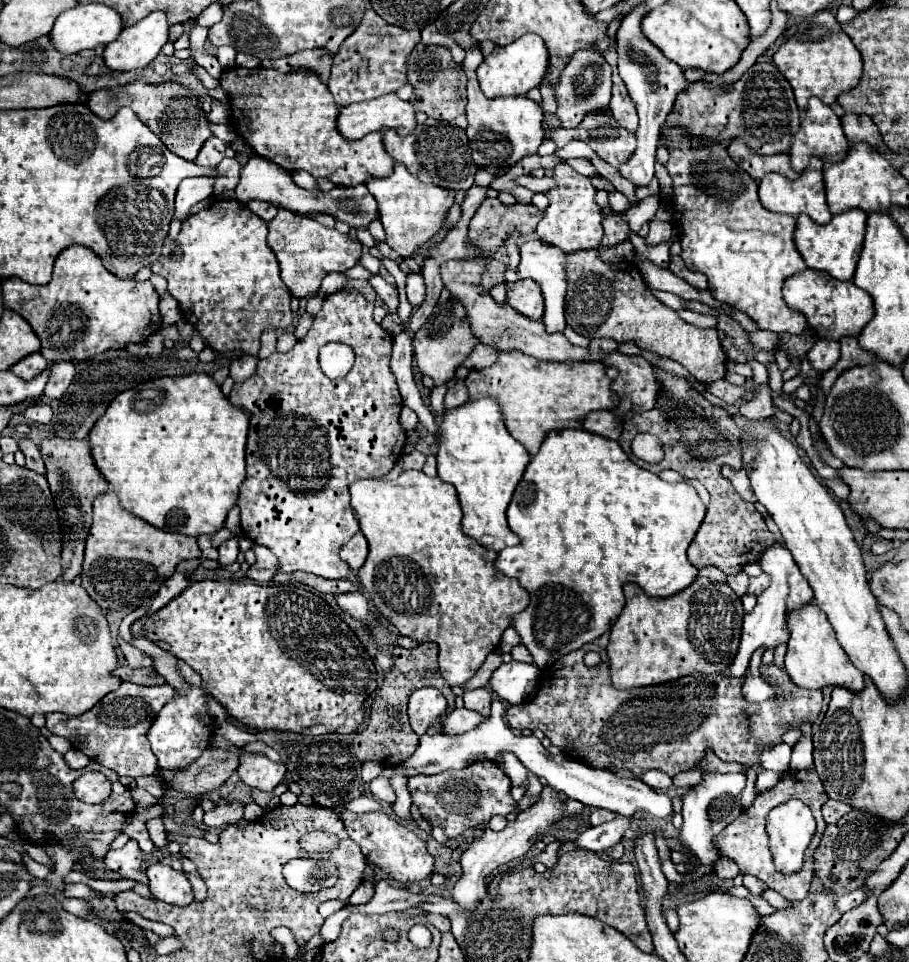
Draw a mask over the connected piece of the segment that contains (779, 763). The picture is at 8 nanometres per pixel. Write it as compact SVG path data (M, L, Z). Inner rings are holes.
M787 744L767 746L767 750L763 750L761 768L775 770L775 772L787 772L789 756L791 756L791 746L787 746Z

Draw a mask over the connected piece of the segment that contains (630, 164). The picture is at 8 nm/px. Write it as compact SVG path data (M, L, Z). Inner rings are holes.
M635 6L635 10L629 10L629 14L623 18L623 24L617 32L617 54L619 54L619 74L629 90L629 96L637 104L639 112L639 128L635 132L637 136L637 150L627 160L625 166L619 166L619 174L633 182L635 186L645 186L651 182L655 170L655 150L659 146L659 134L665 118L669 116L673 102L679 92L687 88L687 82L683 78L683 70L667 60L661 50L651 44L645 34L641 32L641 20L649 14L647 6Z

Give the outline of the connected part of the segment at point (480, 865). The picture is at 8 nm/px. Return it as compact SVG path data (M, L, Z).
M546 786L541 791L541 800L531 806L529 810L517 814L517 818L513 822L509 822L505 826L505 830L501 832L493 832L493 830L485 830L485 836L477 842L473 842L461 856L461 868L463 868L463 876L459 878L459 882L455 884L451 896L453 900L461 906L461 908L467 908L467 910L473 910L481 900L483 896L487 894L487 880L491 876L491 872L495 874L499 870L499 866L507 866L511 864L513 860L519 860L523 858L529 848L533 846L533 842L537 842L539 834L547 832L549 828L555 826L555 822L559 822L559 818L565 818L565 816L577 816L577 814L583 814L583 804L581 802L575 802L575 800L567 800L567 802L561 802L557 798L557 791L550 786Z

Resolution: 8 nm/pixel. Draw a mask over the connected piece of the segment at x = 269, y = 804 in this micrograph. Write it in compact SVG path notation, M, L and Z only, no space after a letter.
M281 784L279 788L275 788L275 790L271 790L271 792L253 790L253 792L251 792L251 800L253 800L255 804L259 804L259 806L267 812L280 805L280 799L278 796L281 792L285 792L285 790L287 790L285 784Z

